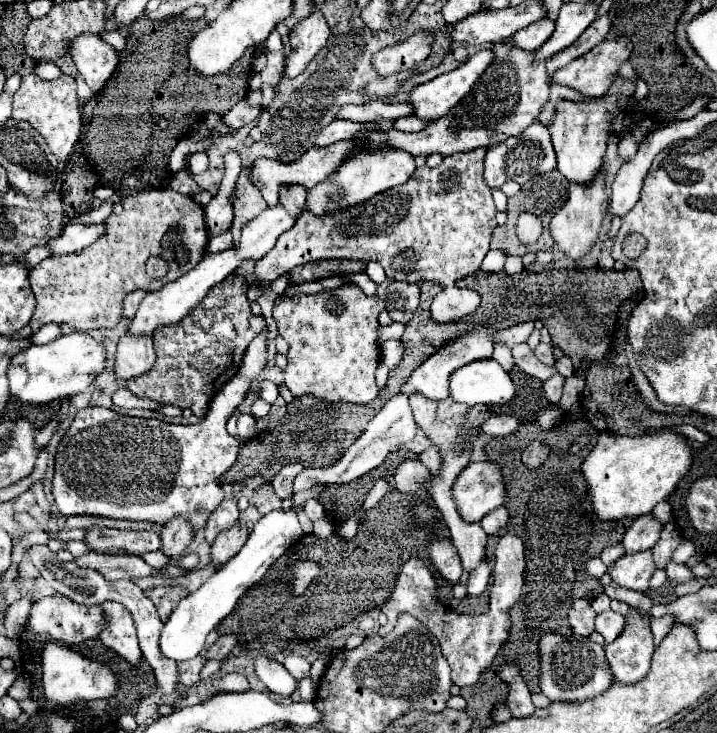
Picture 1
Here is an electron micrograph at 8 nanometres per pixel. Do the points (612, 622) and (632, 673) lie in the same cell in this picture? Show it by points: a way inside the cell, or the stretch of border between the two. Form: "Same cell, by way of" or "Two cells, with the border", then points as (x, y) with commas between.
Two cells, with the border (606, 644), (610, 644), (612, 643), (612, 641), (615, 641), (616, 637), (620, 635), (621, 630), (624, 629), (624, 616)

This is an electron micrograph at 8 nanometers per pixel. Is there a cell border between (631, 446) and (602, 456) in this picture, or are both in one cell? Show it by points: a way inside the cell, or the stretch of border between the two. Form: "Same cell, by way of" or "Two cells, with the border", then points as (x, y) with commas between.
Same cell, by way of (617, 449)

